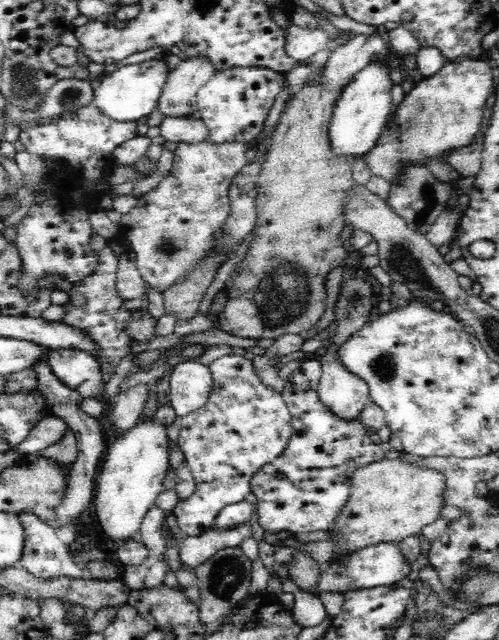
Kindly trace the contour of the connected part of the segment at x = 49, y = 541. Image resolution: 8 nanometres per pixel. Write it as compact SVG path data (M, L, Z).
M31 511L18 513L18 520L24 528L24 549L22 549L20 567L39 579L55 579L65 576L72 579L86 579L85 571L81 569L80 557L73 549L60 541L56 530L47 523L40 521Z

